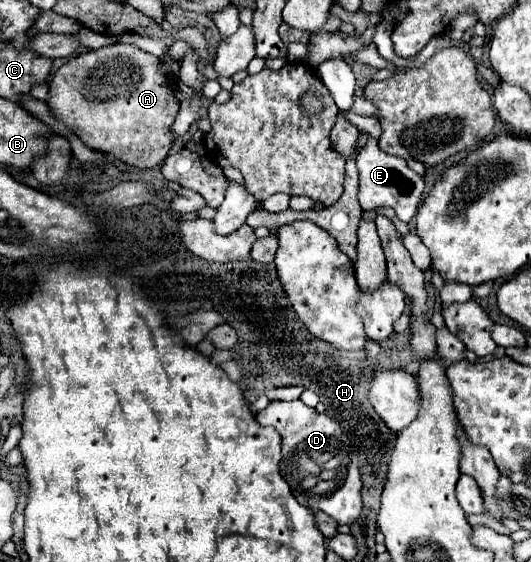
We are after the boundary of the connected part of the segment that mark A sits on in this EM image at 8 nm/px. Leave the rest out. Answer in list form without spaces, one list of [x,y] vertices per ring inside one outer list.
[[[117,42],[71,58],[53,74],[45,102],[85,146],[111,154],[127,166],[153,168],[167,158],[173,144],[169,126],[179,110],[175,84],[159,70],[157,56],[131,44]]]

